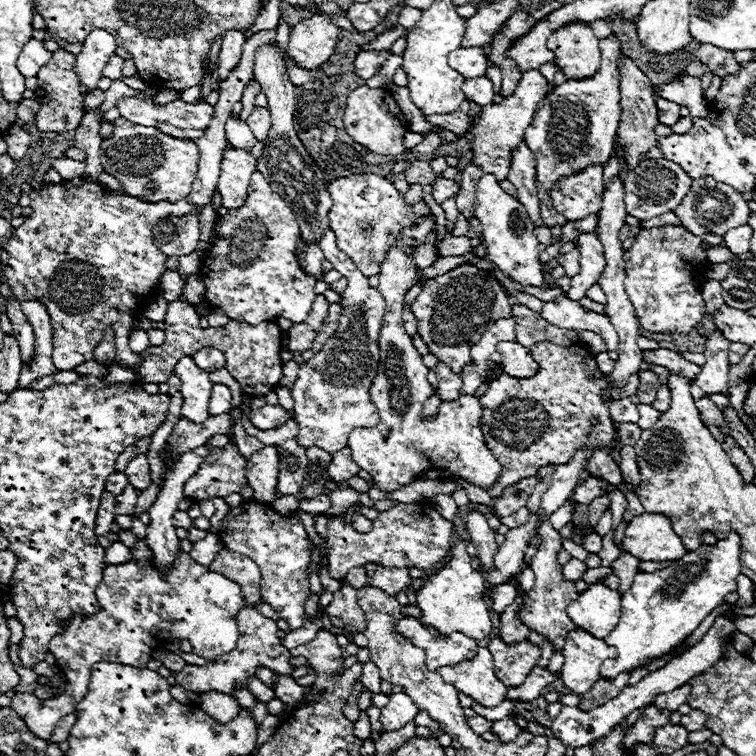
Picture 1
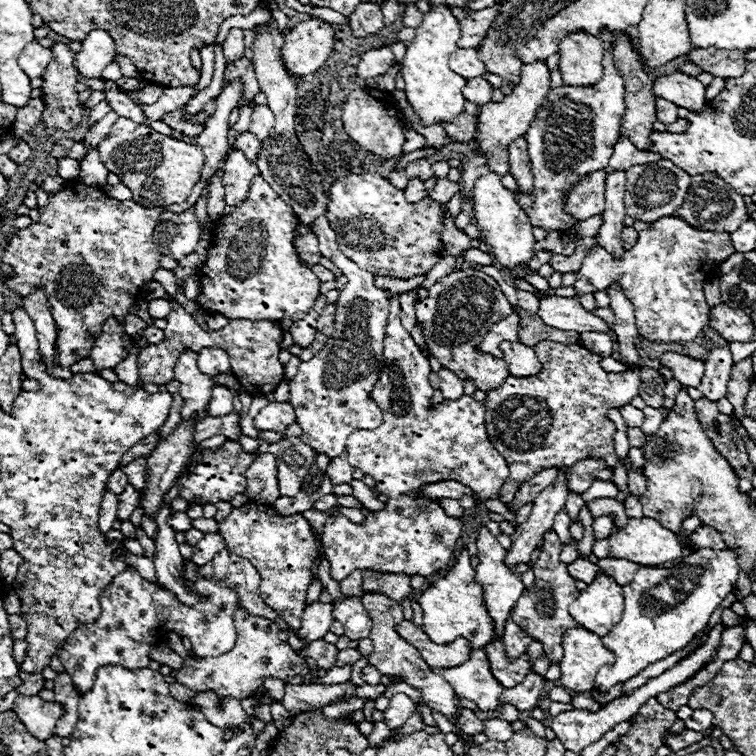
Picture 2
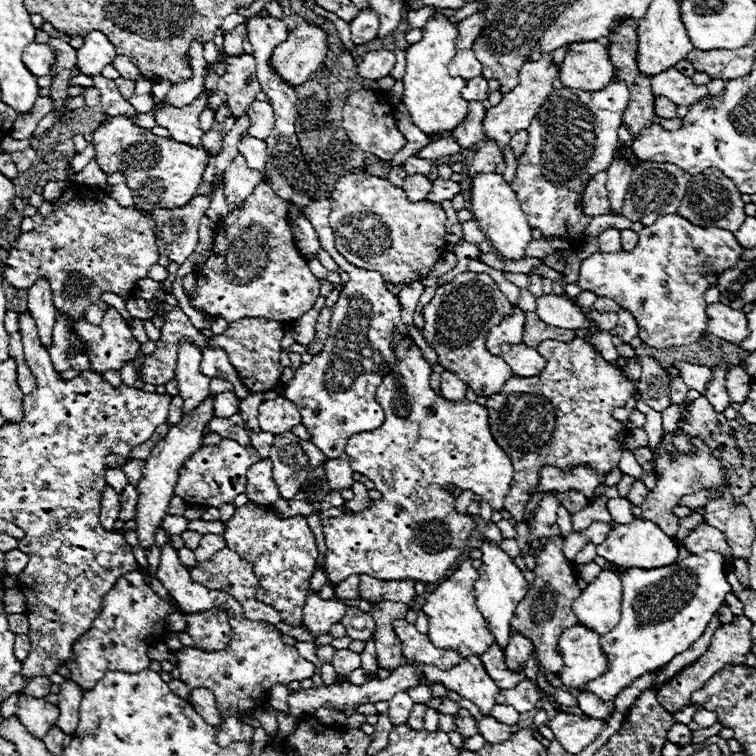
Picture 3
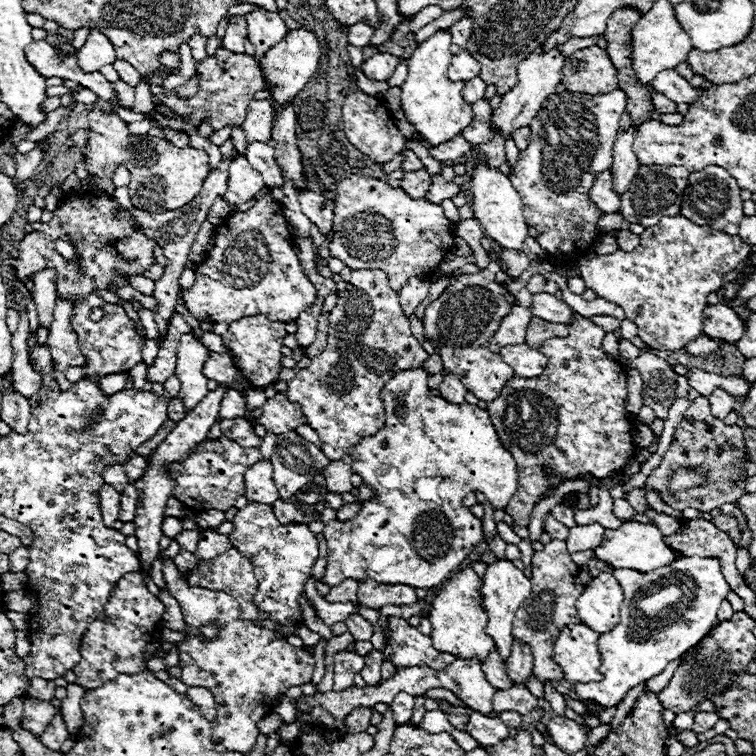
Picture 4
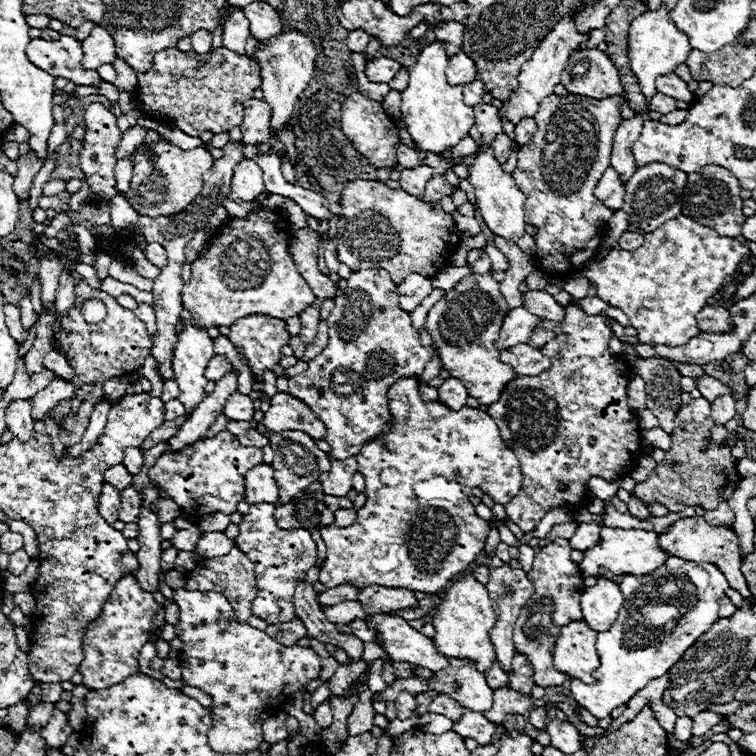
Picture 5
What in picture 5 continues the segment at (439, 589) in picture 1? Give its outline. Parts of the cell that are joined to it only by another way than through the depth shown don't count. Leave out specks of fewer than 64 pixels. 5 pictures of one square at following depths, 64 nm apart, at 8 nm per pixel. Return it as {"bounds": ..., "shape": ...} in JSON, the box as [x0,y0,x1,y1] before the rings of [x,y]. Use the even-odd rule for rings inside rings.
{"bounds":[432,574,494,672],"shape":[[[466,574],[462,580],[454,582],[440,600],[440,606],[432,614],[432,626],[436,628],[434,644],[442,656],[450,658],[468,658],[476,660],[480,672],[488,672],[494,664],[494,648],[490,642],[490,630],[494,628],[494,610],[486,588],[474,580],[472,574]]]}

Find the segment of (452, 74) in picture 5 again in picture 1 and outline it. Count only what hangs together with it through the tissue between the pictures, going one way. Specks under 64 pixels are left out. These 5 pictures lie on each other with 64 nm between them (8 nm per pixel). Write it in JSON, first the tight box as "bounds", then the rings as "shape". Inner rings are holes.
{"bounds":[448,48,488,78],"shape":[[[458,48],[450,52],[448,62],[456,72],[460,72],[464,78],[478,78],[486,74],[488,68],[488,58],[484,54],[484,48]]]}

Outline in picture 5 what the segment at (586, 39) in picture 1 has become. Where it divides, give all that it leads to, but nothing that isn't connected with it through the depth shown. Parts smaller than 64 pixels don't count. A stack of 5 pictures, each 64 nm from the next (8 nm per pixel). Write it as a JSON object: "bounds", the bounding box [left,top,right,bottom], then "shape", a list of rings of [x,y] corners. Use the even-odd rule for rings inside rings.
{"bounds":[562,48,624,100],"shape":[[[598,48],[574,52],[562,72],[562,84],[570,94],[596,100],[624,94],[616,66]]]}

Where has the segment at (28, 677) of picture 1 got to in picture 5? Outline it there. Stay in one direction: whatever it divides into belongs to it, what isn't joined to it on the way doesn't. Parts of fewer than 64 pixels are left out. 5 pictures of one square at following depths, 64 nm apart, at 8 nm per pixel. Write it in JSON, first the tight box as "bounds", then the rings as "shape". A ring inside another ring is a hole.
{"bounds":[40,682,64,704],"shape":[[[42,682],[40,688],[42,688],[42,700],[44,702],[52,702],[52,704],[56,704],[60,700],[60,694],[64,692],[60,684],[44,684]]]}

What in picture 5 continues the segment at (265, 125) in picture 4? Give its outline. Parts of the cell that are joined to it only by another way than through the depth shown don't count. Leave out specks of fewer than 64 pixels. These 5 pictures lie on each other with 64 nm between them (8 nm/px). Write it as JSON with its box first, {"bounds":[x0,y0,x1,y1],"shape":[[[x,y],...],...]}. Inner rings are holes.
{"bounds":[240,100,270,144],"shape":[[[248,100],[246,110],[244,110],[244,120],[240,124],[242,130],[242,140],[246,144],[264,144],[268,142],[270,136],[270,106],[264,100]]]}

